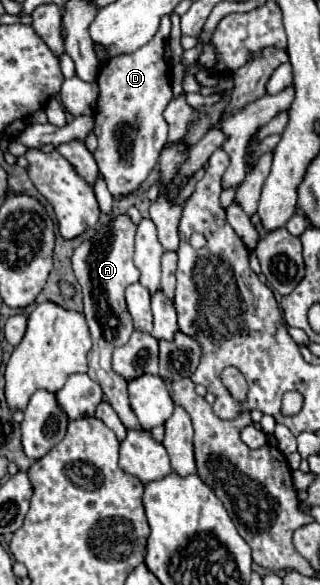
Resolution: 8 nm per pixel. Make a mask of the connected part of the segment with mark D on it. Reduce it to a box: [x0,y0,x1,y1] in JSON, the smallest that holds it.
[94,16,172,198]

